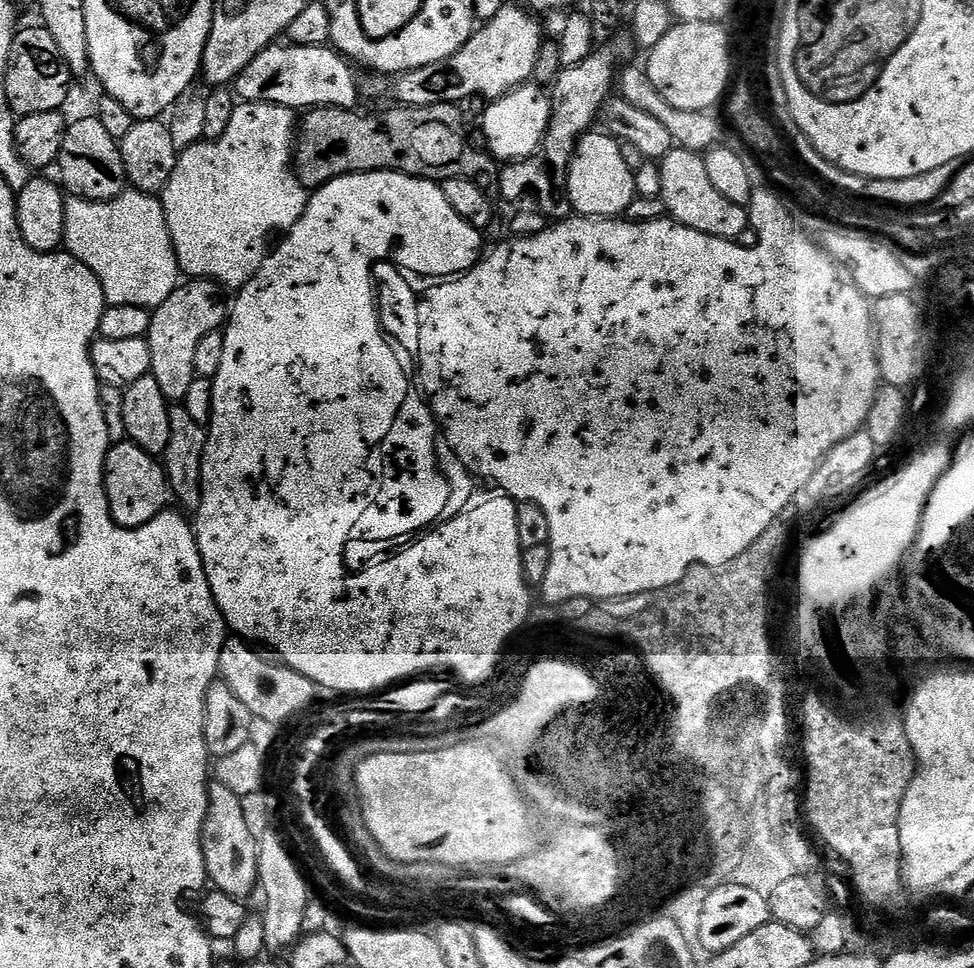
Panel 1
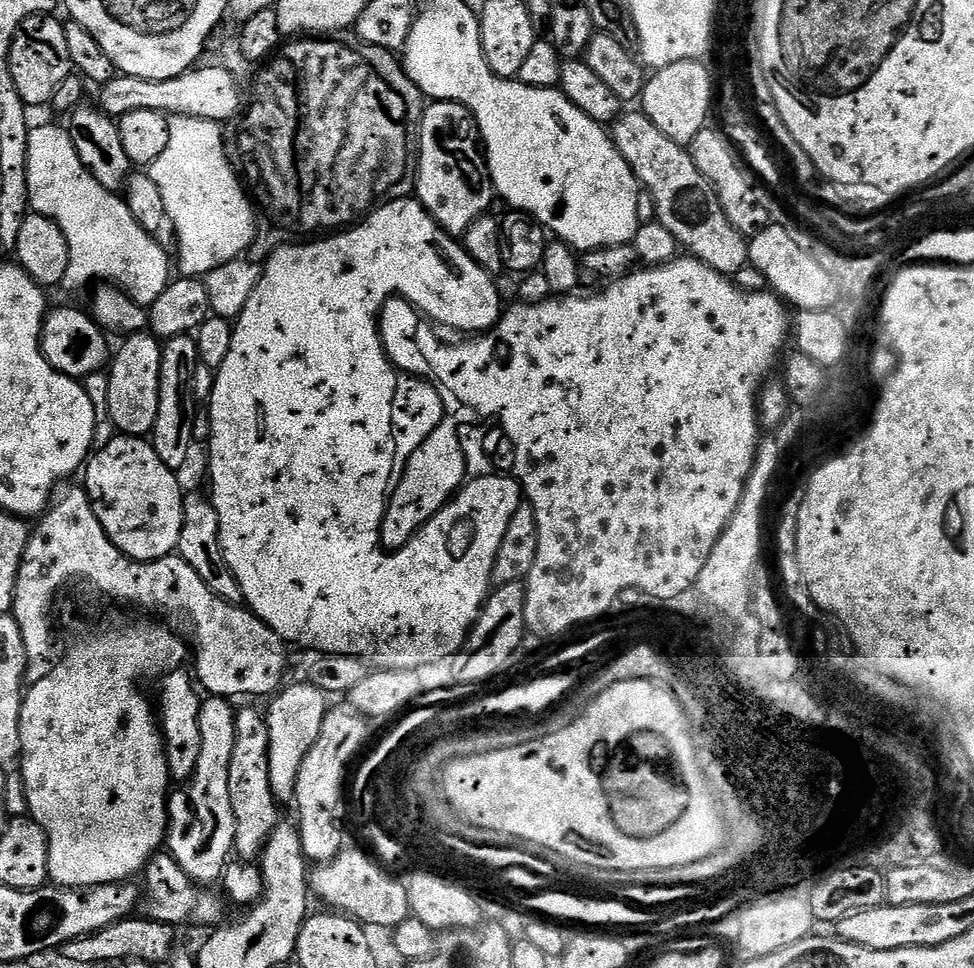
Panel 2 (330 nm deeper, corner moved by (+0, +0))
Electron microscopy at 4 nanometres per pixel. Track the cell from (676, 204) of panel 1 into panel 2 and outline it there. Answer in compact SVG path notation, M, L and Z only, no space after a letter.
M643 111L627 112L616 117L610 135L616 149L622 158L626 158L630 170L640 181L643 191L652 195L655 219L674 234L677 245L683 251L685 248L689 257L700 260L718 274L735 278L738 270L749 263L749 237L730 226L730 218L726 218L726 210L722 210L718 194L698 166L694 166L687 147L666 138L666 134L662 134L662 130L658 130Z

